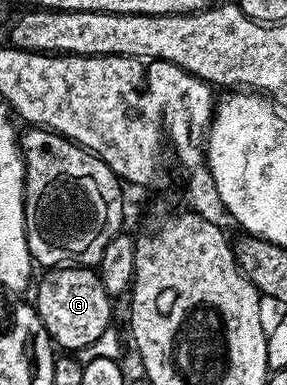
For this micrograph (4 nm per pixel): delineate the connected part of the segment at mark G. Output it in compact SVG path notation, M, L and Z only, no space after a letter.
M53 268L42 273L33 307L52 341L63 350L79 350L95 344L111 324L113 297L107 293L95 268Z

